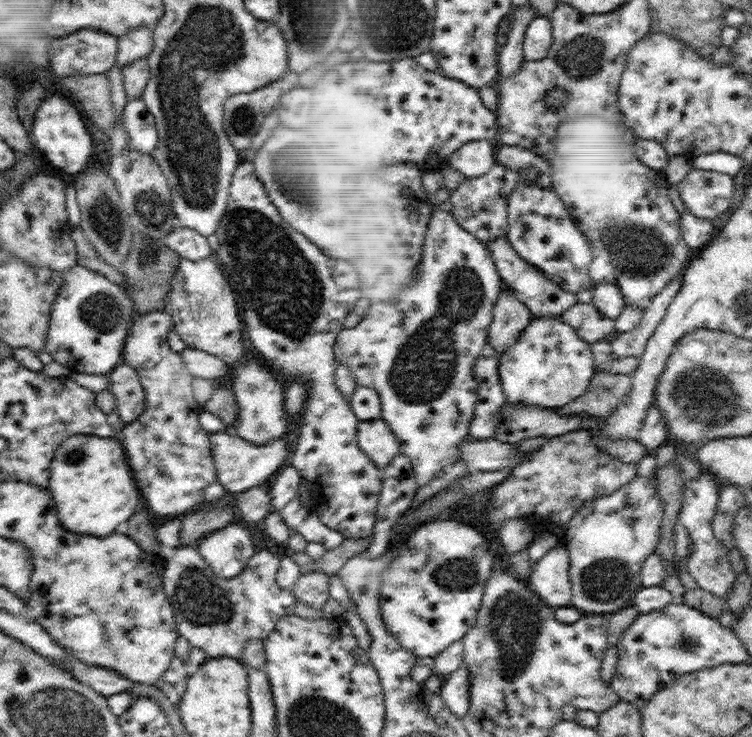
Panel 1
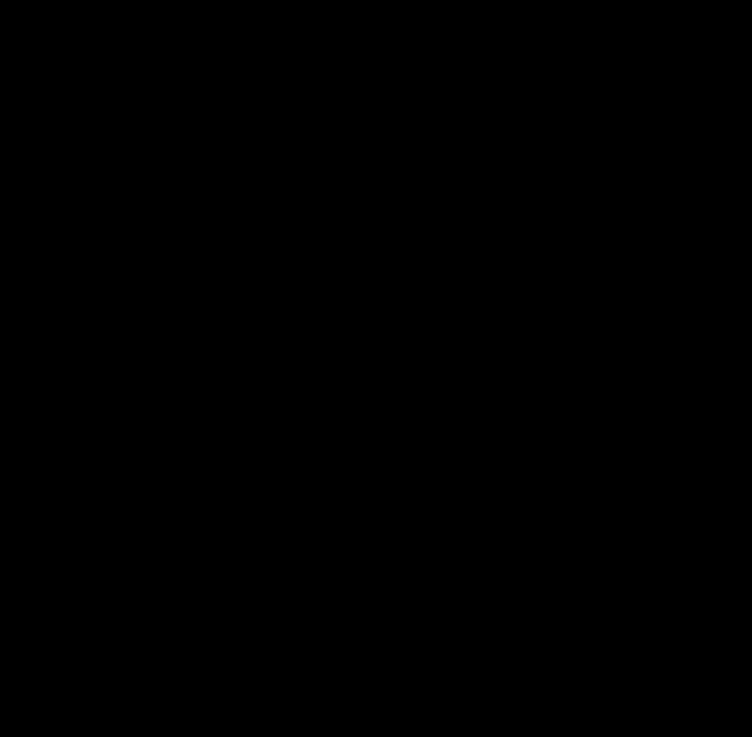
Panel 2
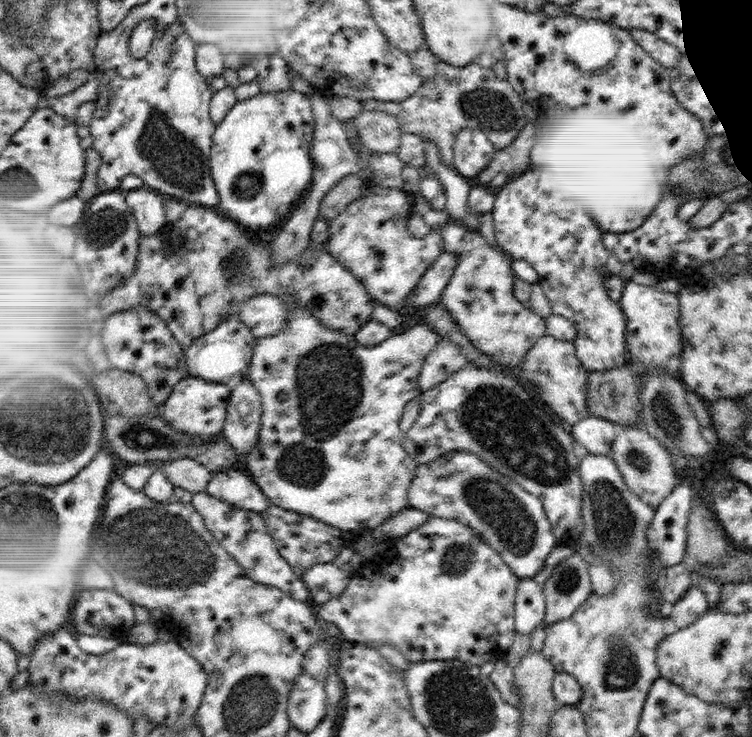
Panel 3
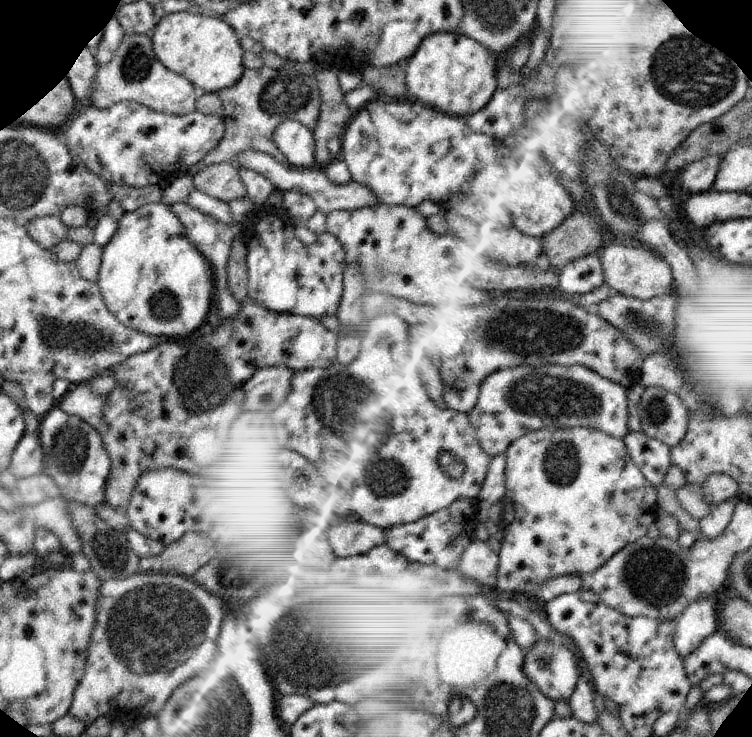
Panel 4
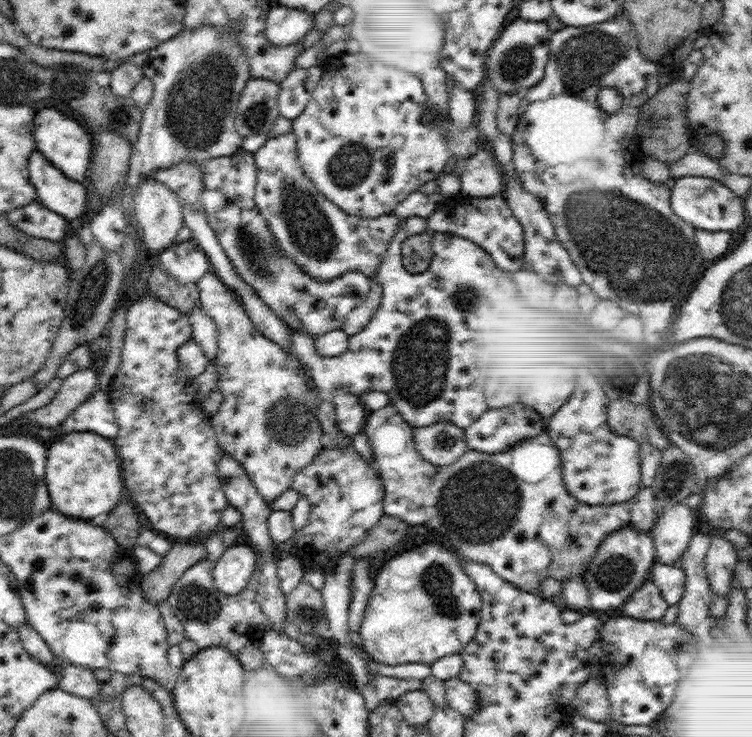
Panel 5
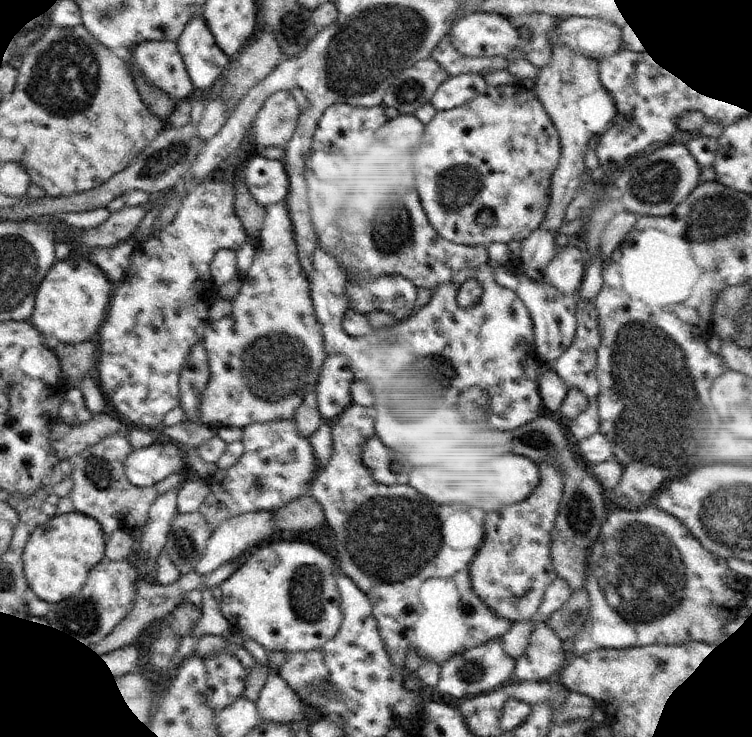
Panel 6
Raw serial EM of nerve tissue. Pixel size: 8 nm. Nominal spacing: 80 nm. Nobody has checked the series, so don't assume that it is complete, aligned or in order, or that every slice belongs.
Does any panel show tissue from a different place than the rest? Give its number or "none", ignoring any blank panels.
none

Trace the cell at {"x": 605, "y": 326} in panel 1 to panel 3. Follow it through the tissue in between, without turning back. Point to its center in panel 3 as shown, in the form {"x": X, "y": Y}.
{"x": 186, "y": 473}

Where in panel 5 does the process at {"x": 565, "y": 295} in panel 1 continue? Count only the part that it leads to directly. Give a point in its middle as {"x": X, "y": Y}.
{"x": 532, "y": 289}

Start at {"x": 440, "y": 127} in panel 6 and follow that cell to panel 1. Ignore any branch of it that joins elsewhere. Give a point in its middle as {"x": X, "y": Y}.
{"x": 372, "y": 115}

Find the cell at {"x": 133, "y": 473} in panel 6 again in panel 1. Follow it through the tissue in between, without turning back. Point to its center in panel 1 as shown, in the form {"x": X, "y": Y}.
{"x": 227, "y": 552}

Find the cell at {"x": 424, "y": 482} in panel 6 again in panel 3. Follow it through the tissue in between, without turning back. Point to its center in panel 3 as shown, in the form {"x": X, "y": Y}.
{"x": 222, "y": 354}

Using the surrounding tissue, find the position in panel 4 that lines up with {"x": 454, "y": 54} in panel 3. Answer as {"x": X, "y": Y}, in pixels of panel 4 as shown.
{"x": 223, "y": 78}

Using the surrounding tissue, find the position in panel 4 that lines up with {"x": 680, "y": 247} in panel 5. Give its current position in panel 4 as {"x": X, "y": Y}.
{"x": 302, "y": 682}

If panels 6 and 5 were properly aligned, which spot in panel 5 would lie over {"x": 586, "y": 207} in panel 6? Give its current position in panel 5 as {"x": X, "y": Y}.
{"x": 468, "y": 120}

